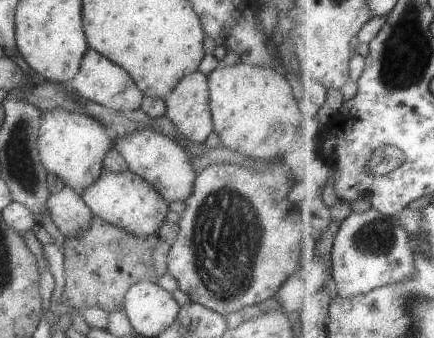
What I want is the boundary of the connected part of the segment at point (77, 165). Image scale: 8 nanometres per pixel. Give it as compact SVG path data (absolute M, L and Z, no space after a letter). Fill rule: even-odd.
M58 107L40 110L36 133L36 149L40 163L46 172L61 180L65 186L74 189L76 193L81 194L103 173L102 159L111 148L112 140L96 119L78 111L64 111Z

